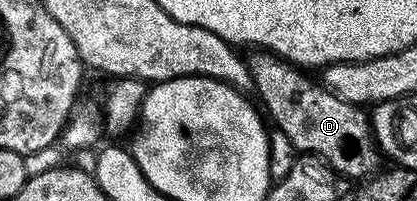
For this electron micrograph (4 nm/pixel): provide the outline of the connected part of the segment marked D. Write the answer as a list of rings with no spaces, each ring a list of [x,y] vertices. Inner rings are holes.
[[[255,49],[246,56],[247,68],[255,82],[254,94],[270,122],[296,149],[324,159],[336,176],[363,181],[380,170],[381,152],[375,142],[368,112],[328,91],[322,82],[310,79],[306,70],[279,58],[271,51]],[[263,102],[263,103],[262,103]],[[267,111],[268,112],[267,112]],[[364,111],[364,112],[363,112]]]

